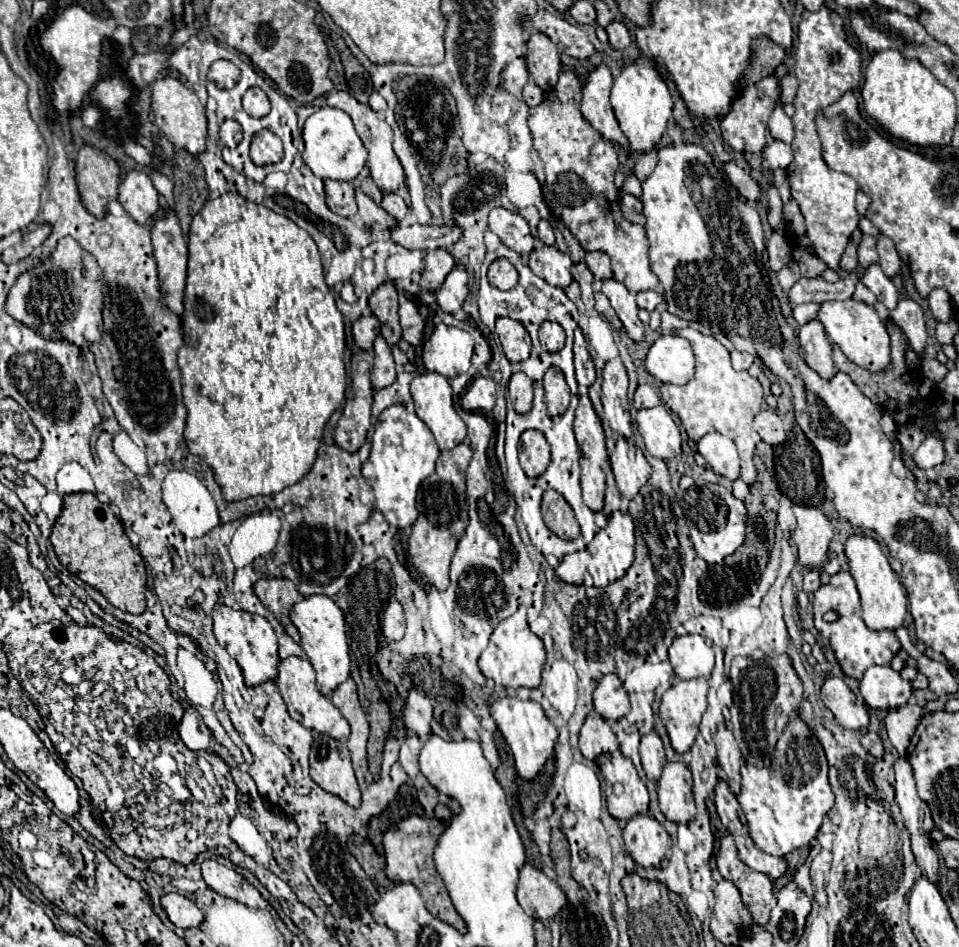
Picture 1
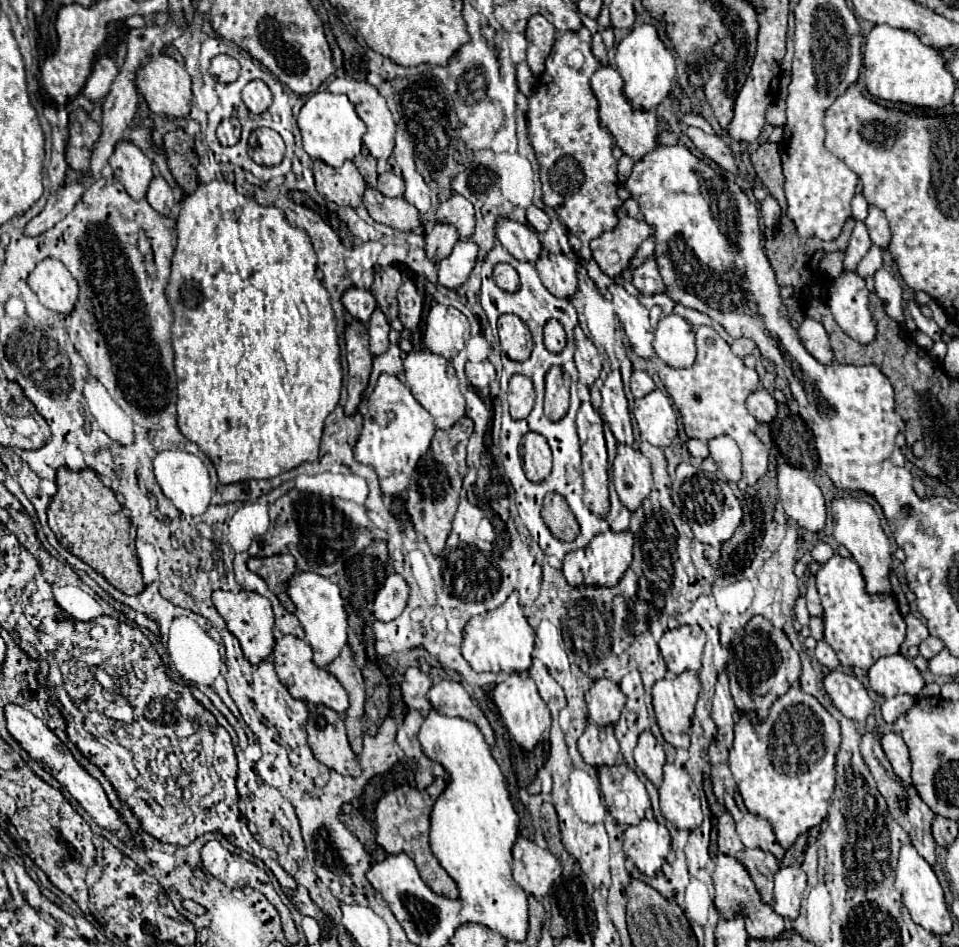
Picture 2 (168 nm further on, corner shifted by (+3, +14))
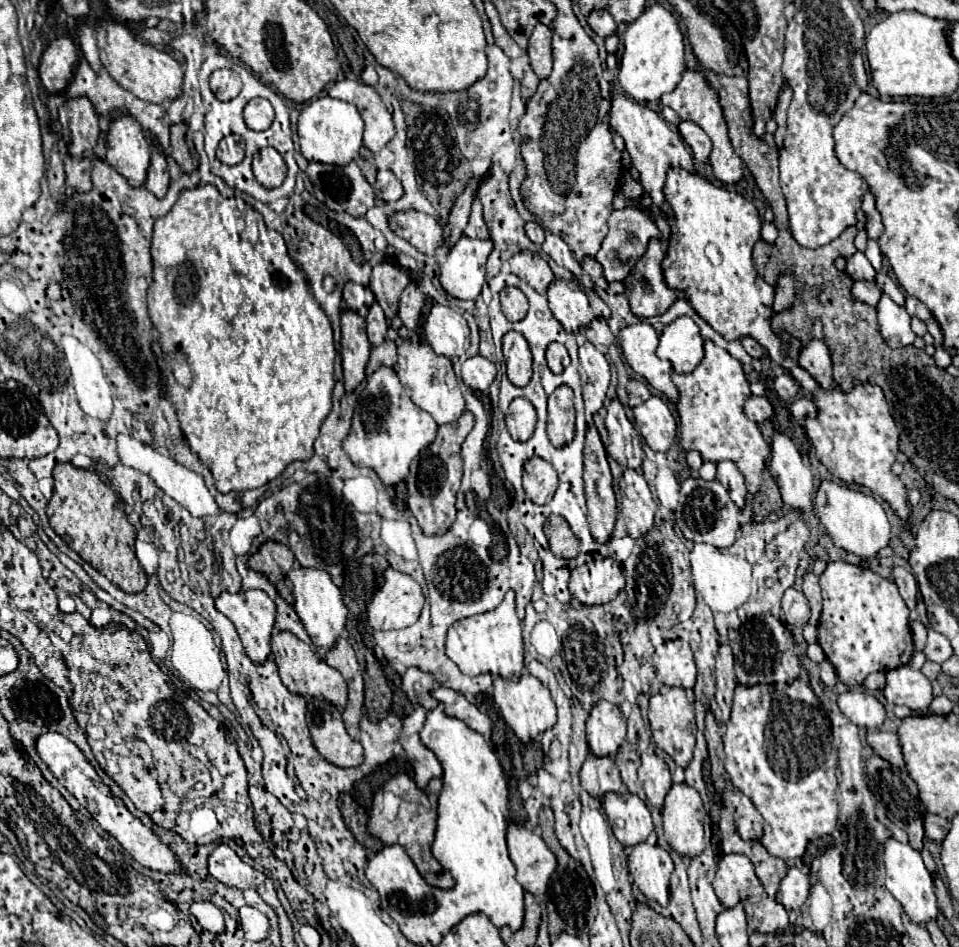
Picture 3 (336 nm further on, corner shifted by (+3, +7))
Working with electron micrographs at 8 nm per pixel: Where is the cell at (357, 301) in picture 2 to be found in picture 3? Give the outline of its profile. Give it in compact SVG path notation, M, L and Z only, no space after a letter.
M345 282L343 288L343 300L347 304L347 308L355 310L359 316L367 316L369 306L375 302L375 296L369 288L355 284L355 282Z

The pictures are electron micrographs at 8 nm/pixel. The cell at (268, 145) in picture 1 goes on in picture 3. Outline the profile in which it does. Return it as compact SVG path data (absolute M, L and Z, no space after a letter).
M261 148L253 158L253 174L265 188L277 188L283 184L287 168L285 160L275 148Z

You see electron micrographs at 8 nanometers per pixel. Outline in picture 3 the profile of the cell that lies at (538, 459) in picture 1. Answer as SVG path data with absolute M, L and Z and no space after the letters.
M531 458L525 464L525 476L523 476L523 490L527 498L535 504L549 504L555 490L557 490L557 472L555 468L541 460Z

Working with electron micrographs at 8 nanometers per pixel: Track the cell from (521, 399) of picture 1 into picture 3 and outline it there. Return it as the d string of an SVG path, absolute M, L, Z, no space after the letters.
M517 398L511 402L509 412L505 416L507 422L507 430L511 434L513 440L517 442L525 442L533 436L535 424L537 424L537 414L533 404L529 404L529 400L525 398Z

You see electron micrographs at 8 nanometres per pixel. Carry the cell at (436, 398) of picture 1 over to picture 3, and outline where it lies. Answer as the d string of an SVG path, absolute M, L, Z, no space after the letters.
M423 340L399 342L397 356L399 358L397 358L397 364L395 364L395 372L399 374L399 380L403 382L403 386L409 390L411 400L421 410L429 412L437 424L455 422L465 410L465 400L463 400L463 394L459 390L451 360L447 356L435 354L433 348Z

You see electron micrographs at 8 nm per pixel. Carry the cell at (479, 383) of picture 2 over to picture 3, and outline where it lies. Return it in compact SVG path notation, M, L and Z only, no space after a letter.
M473 356L467 358L461 366L461 378L463 382L473 388L473 390L487 390L491 386L491 382L495 380L495 364L489 358L483 356Z

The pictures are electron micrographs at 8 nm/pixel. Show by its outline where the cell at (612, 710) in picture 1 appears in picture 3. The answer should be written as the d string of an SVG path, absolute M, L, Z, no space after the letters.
M597 702L587 720L589 750L599 756L615 756L625 742L625 720L619 708L611 702Z

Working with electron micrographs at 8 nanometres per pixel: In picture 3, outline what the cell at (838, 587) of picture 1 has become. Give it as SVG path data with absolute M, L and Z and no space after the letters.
M829 562L819 578L819 586L823 592L823 612L817 642L845 686L859 688L871 672L889 672L911 660L915 650L909 628L909 608L895 584L871 568Z

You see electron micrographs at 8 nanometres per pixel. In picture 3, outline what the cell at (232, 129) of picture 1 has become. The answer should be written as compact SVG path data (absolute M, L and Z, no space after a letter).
M239 136L223 138L217 148L217 158L229 166L239 164L245 158L245 142Z

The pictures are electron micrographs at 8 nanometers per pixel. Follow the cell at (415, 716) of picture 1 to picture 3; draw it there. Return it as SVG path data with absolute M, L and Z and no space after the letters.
M407 668L403 674L403 692L413 704L421 704L425 710L433 710L439 702L431 696L435 686L435 676L421 672L419 668Z

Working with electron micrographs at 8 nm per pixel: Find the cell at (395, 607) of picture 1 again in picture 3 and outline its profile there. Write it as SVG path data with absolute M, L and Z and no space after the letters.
M387 568L383 584L367 606L367 624L373 630L399 630L417 622L423 608L421 586L399 570Z

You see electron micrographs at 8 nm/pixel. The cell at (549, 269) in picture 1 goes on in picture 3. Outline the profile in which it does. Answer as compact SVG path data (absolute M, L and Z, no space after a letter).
M555 280L547 292L549 308L561 322L563 330L575 334L587 328L597 316L591 312L591 304L585 288L577 280Z

